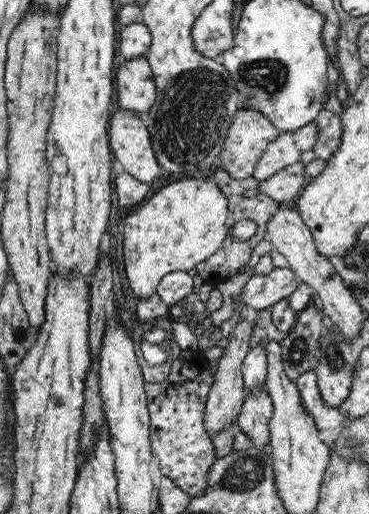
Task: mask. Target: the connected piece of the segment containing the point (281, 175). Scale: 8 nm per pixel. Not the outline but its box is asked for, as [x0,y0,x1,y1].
[256,162,307,204]

